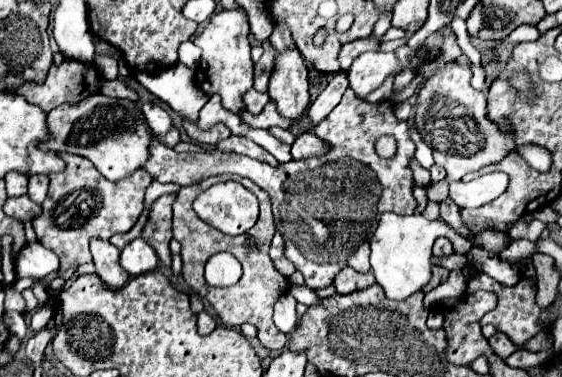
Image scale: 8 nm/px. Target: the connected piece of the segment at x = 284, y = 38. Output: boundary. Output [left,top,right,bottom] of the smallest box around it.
[269,23,297,53]

